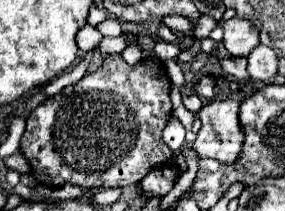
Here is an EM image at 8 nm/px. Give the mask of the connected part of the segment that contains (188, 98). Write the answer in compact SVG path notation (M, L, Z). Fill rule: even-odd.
M181 88L181 96L183 96L183 106L191 112L199 112L199 108L203 106L201 98L191 88Z

